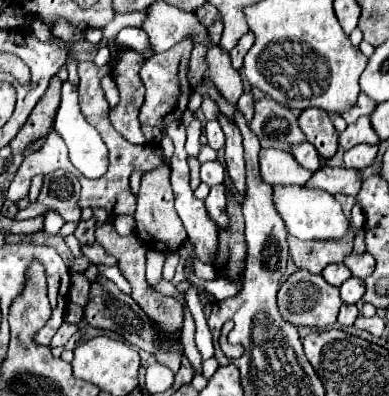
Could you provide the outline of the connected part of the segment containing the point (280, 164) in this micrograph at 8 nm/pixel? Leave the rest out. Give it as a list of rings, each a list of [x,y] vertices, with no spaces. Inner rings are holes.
[[[261,150],[259,152],[261,176],[271,186],[291,186],[305,184],[309,180],[309,170],[297,164],[297,160],[283,150]]]

